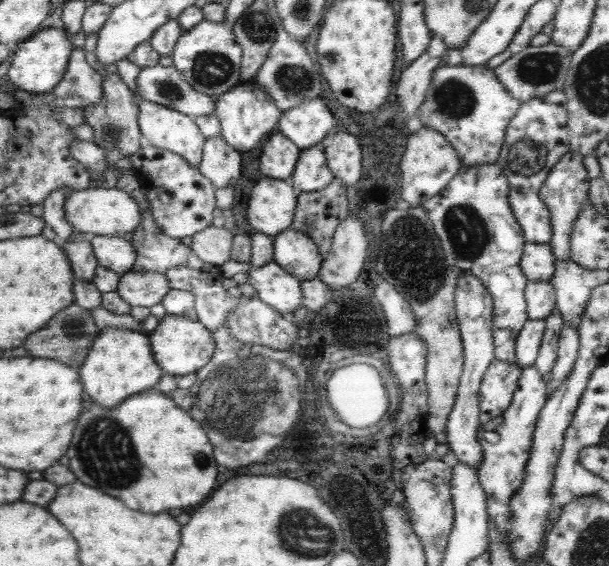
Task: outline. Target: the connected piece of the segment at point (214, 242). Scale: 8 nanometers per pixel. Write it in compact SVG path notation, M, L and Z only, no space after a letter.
M210 225L193 234L190 247L202 262L221 267L231 259L232 236L225 227Z

